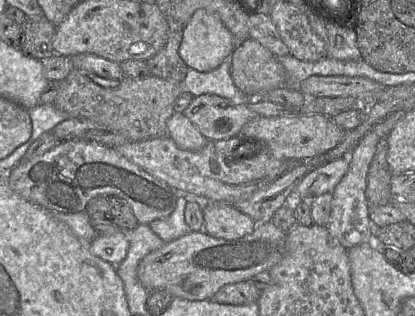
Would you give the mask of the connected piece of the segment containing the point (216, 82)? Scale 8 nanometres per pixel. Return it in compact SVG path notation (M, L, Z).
M232 56L226 58L218 68L212 71L199 72L188 68L183 90L189 91L195 97L202 94L213 94L237 105L249 104L253 98L244 94L235 85L231 66Z

